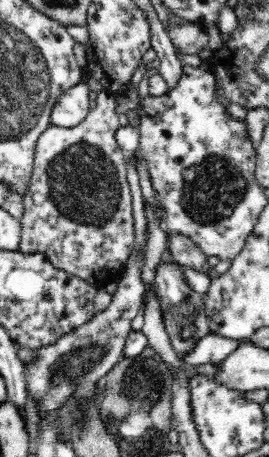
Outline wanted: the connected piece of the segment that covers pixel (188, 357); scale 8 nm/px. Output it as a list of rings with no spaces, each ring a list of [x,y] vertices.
[[[210,330],[193,345],[189,352],[184,355],[179,354],[180,362],[191,367],[199,364],[218,365],[236,349],[238,344],[239,340],[225,338]]]

